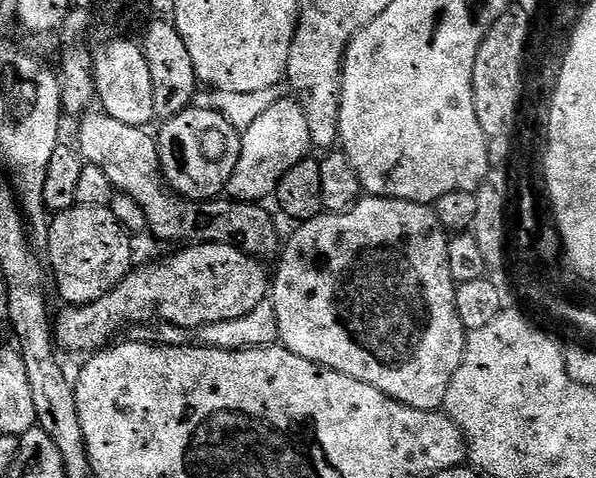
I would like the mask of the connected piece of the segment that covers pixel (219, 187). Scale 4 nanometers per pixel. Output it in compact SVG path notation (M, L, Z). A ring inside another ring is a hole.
M189 109L171 116L172 120L161 129L158 134L160 145L161 166L165 170L165 176L169 179L171 186L179 194L197 201L212 201L224 191L224 186L231 179L237 178L242 167L242 145L244 140L241 132L236 132L236 127L224 115L216 111L196 111Z

